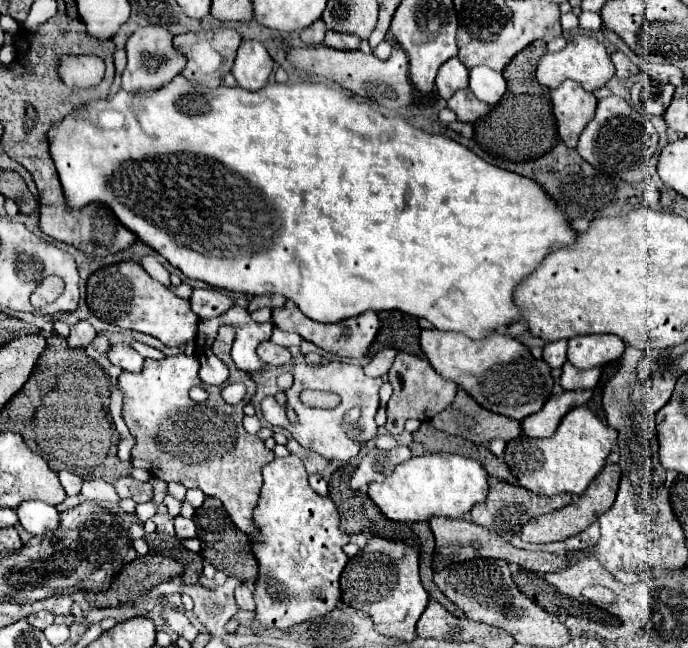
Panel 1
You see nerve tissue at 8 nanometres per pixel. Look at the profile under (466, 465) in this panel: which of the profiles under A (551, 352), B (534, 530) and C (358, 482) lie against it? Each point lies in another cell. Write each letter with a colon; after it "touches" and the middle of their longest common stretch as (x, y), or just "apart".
A: apart
B: apart
C: touches (390, 472)

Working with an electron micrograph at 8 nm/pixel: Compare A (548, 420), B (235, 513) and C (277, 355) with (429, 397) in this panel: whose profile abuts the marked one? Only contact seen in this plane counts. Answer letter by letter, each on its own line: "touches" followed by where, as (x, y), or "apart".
A: apart
B: apart
C: apart

